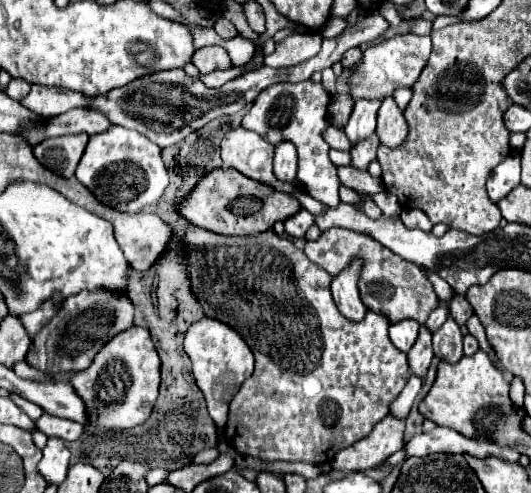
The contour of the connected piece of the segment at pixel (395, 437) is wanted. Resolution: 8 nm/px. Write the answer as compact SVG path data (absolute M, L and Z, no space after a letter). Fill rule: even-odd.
M386 415L366 439L340 451L334 457L332 467L336 471L360 471L360 469L382 465L386 457L402 449L404 427L406 427L406 419Z

